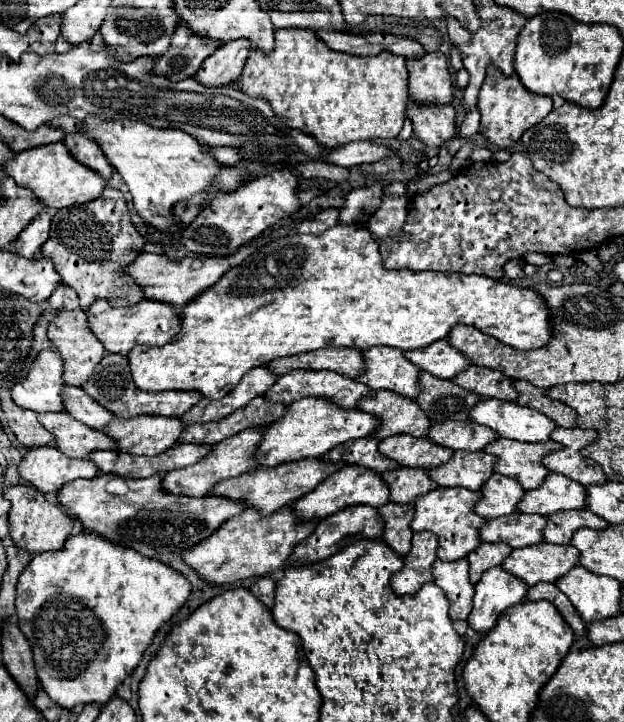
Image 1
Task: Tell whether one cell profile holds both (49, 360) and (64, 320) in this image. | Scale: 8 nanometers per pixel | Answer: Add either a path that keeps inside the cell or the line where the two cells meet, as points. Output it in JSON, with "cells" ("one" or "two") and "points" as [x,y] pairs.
{"cells":"two","points":[[53,348],[54,350],[57,350],[59,352],[60,358],[62,358],[62,378],[64,385]]}

